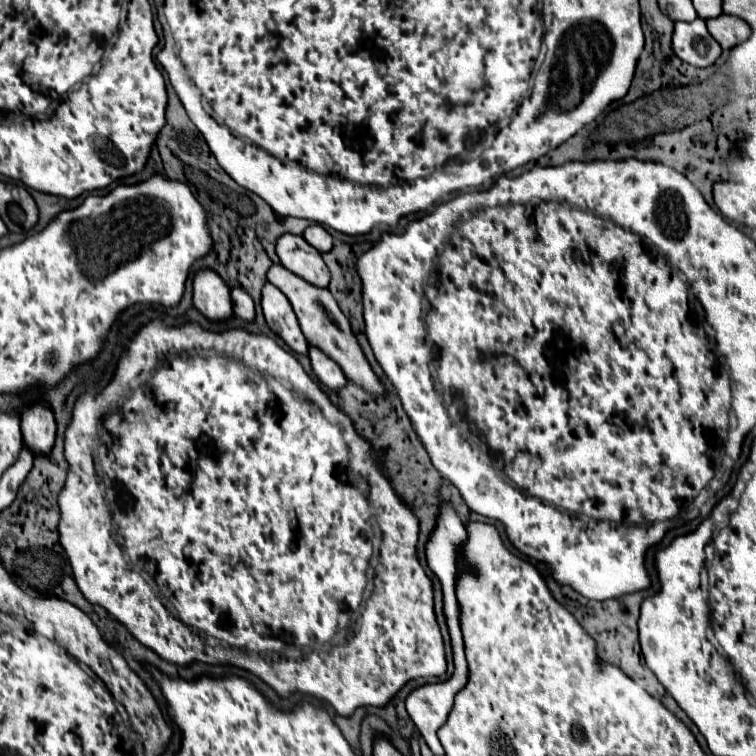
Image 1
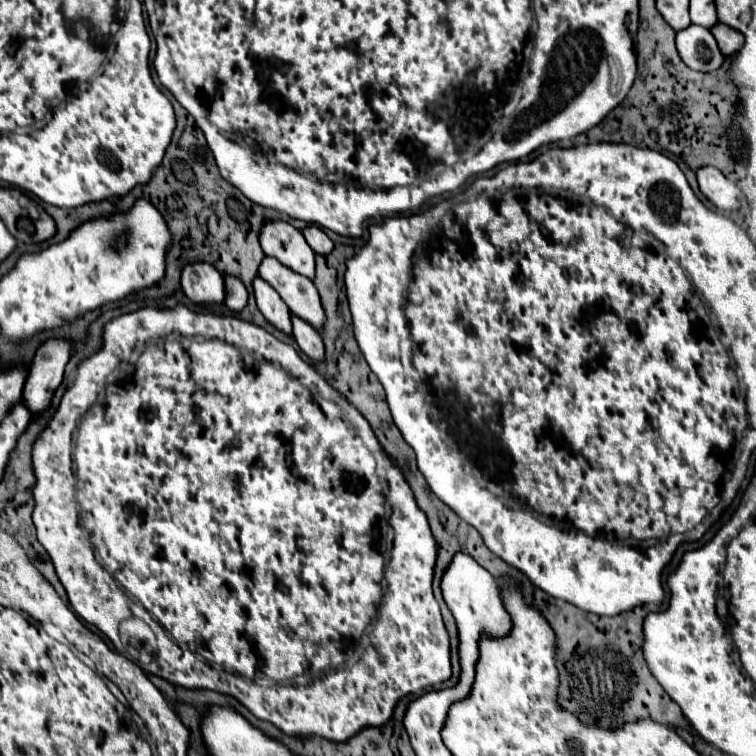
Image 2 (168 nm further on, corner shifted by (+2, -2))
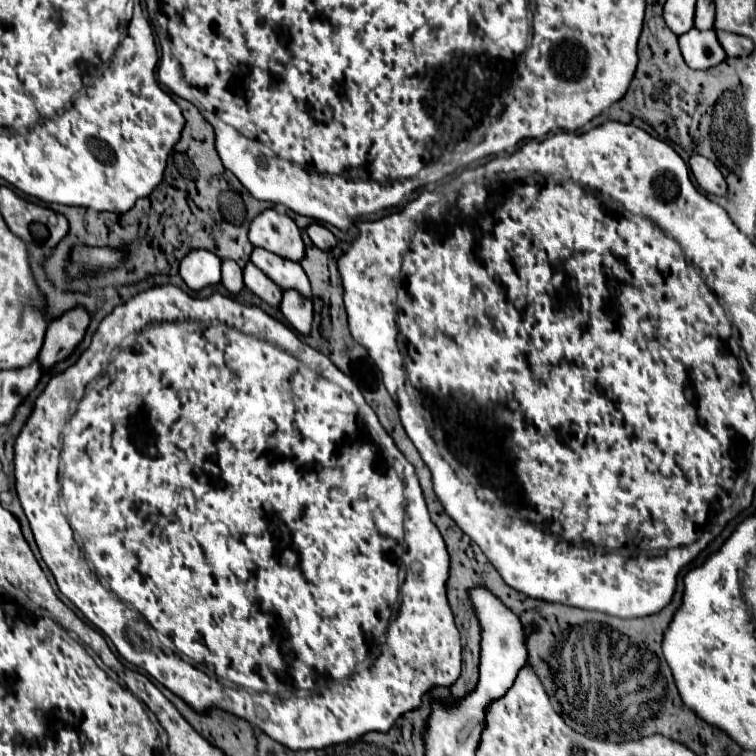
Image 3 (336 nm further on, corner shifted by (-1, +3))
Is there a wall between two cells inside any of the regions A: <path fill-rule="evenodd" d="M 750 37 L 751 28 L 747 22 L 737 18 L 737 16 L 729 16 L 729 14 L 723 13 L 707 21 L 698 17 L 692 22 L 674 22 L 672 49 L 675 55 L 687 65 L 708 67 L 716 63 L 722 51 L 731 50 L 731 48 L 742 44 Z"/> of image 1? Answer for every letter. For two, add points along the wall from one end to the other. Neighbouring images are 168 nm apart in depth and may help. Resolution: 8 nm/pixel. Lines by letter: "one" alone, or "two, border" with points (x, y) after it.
A: two, border (706, 21), (705, 25), (710, 35), (720, 45), (722, 50)

